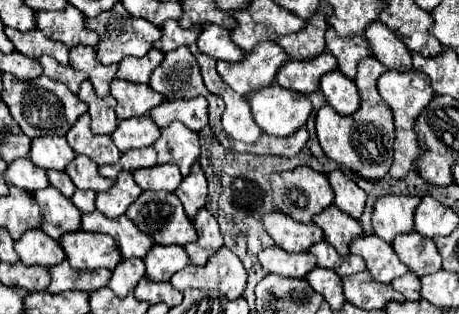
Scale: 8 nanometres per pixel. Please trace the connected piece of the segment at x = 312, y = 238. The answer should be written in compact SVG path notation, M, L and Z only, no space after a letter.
M279 211L263 215L261 221L263 221L265 231L273 237L275 245L289 253L307 251L313 243L323 241L323 231L315 223L305 225Z

